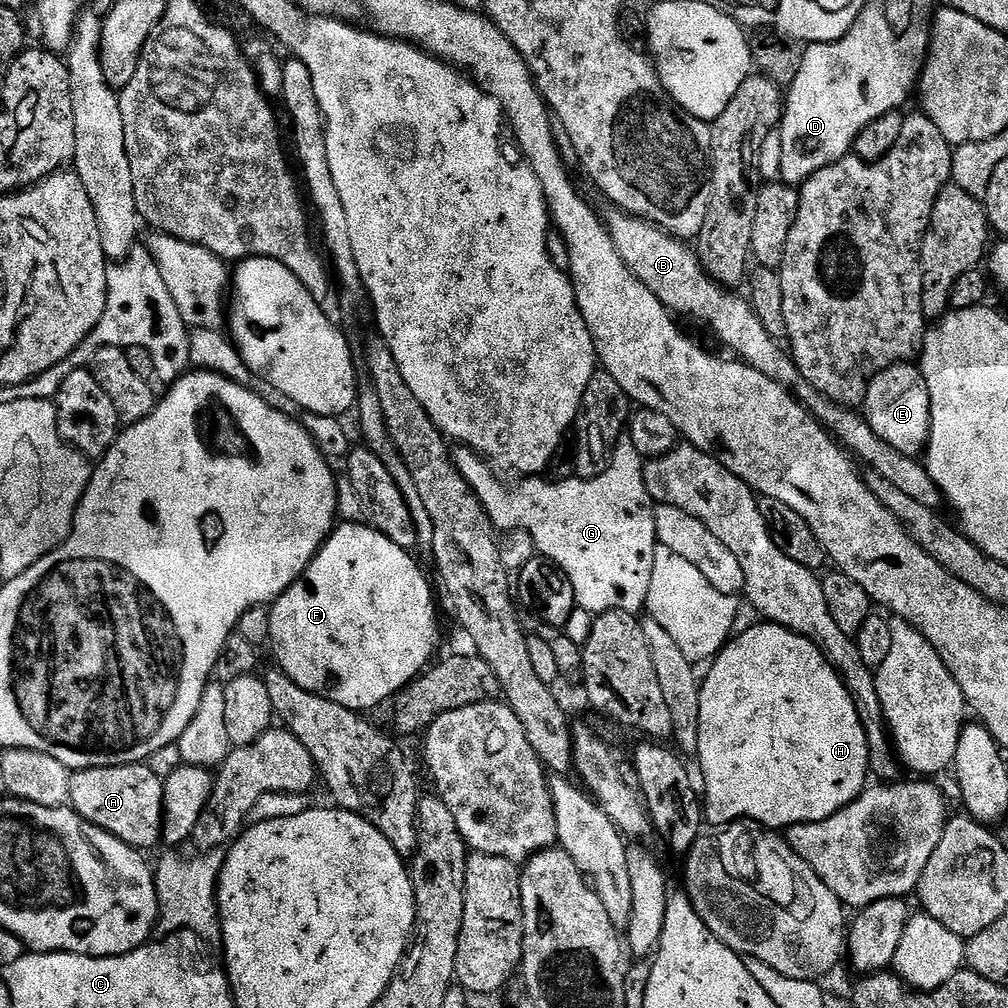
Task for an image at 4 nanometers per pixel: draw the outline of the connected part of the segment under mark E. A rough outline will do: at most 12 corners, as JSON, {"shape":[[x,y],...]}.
{"shape":[[919,367],[877,372],[862,415],[882,442],[919,457],[932,430]]}

